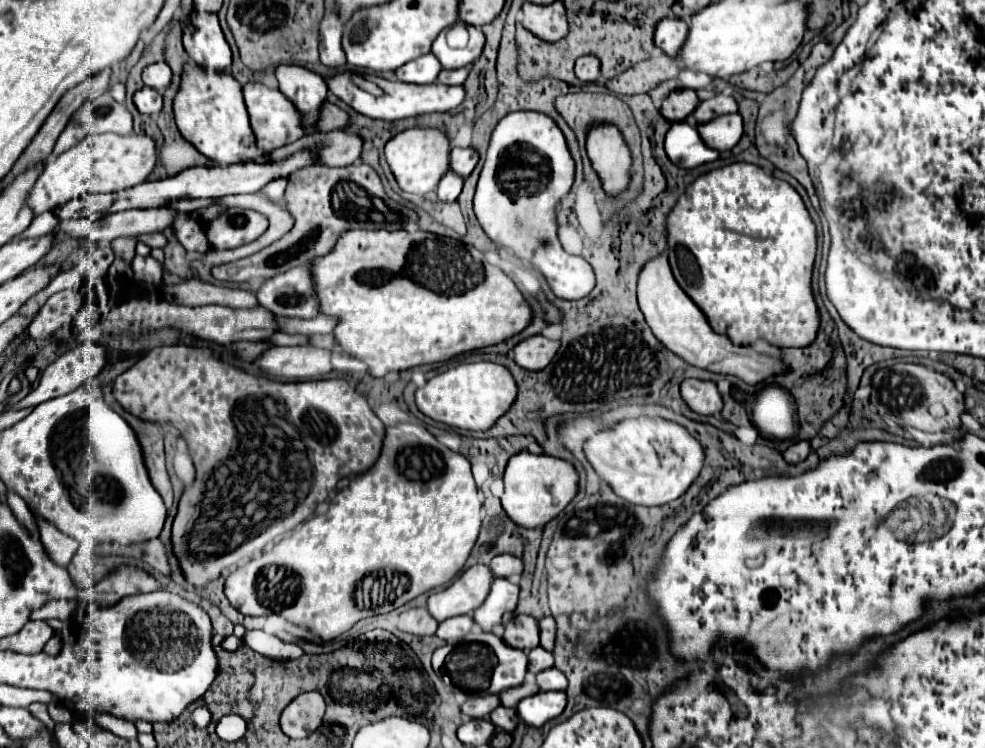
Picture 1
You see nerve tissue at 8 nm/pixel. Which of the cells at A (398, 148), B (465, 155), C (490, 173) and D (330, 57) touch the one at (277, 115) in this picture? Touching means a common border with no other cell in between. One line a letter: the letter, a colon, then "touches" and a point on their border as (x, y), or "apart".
A: apart
B: apart
C: apart
D: apart

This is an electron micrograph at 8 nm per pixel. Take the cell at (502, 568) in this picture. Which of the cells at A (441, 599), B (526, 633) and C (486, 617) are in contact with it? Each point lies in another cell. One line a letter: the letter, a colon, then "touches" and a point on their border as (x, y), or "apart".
A: touches (491, 570)
B: apart
C: touches (502, 577)

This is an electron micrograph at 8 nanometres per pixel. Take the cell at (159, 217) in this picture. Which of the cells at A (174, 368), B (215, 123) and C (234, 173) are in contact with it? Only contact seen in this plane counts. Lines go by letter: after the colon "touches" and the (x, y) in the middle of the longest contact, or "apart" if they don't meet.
A: apart
B: apart
C: touches (113, 213)

